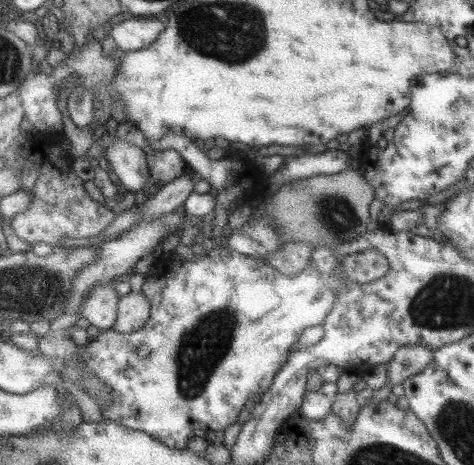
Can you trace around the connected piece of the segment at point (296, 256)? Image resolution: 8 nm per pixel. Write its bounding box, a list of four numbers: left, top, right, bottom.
[265,242,314,276]

